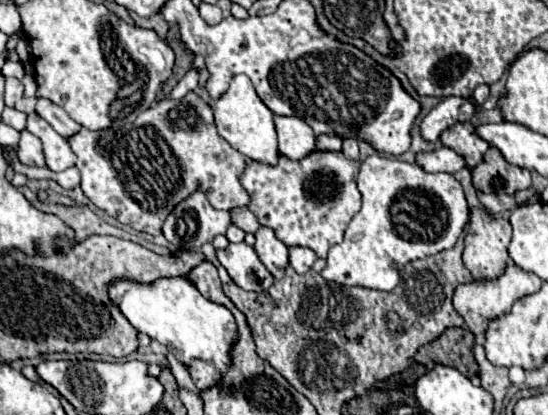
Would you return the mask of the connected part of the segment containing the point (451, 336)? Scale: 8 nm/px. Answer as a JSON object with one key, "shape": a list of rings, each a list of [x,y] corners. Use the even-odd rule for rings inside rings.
{"shape":[[[447,329],[437,341],[421,347],[415,355],[415,361],[433,369],[437,363],[455,367],[469,379],[479,373],[471,347],[475,345],[475,337],[471,331],[465,329]]]}

